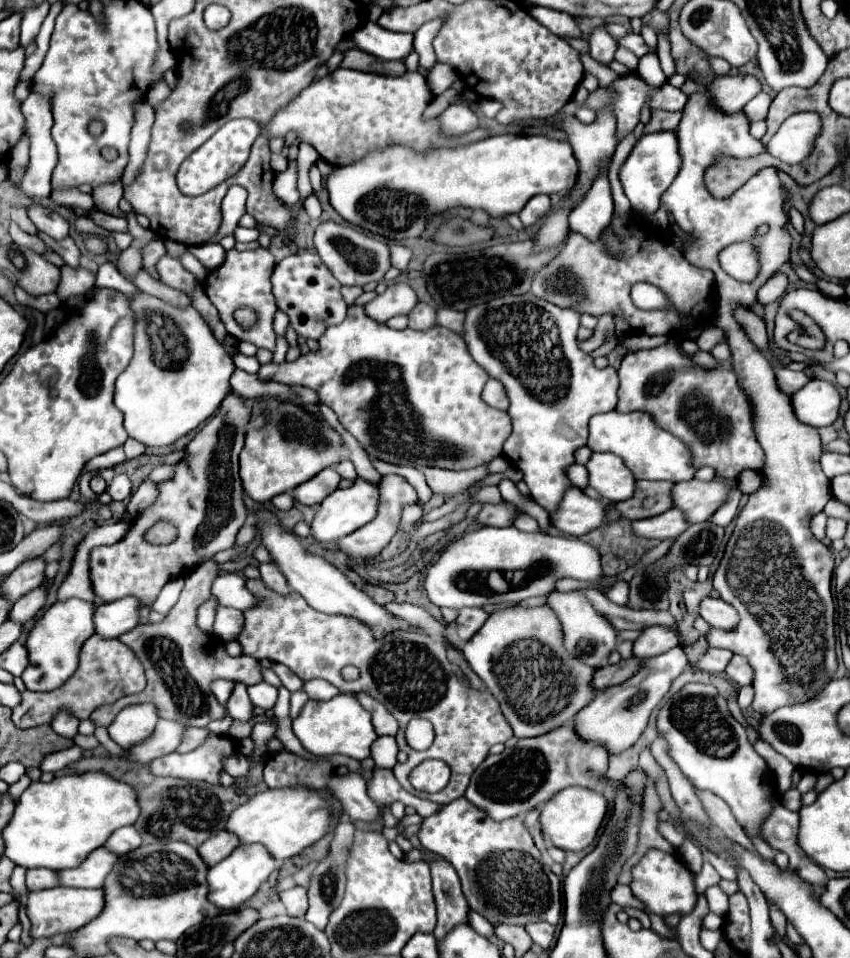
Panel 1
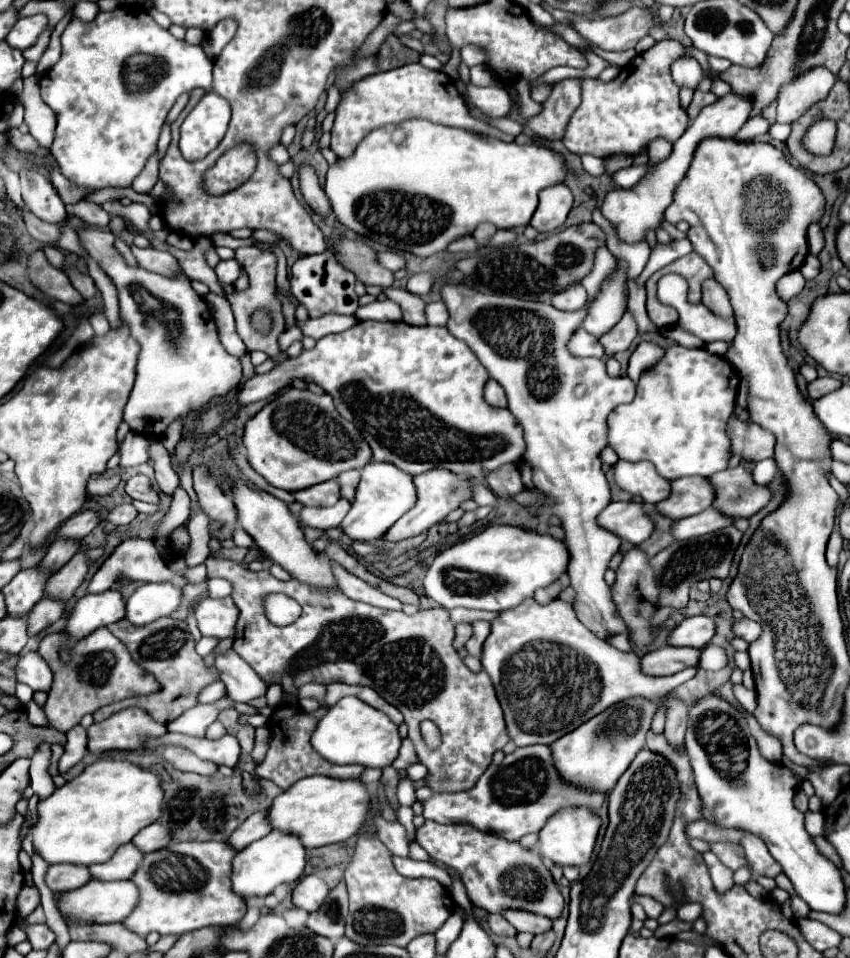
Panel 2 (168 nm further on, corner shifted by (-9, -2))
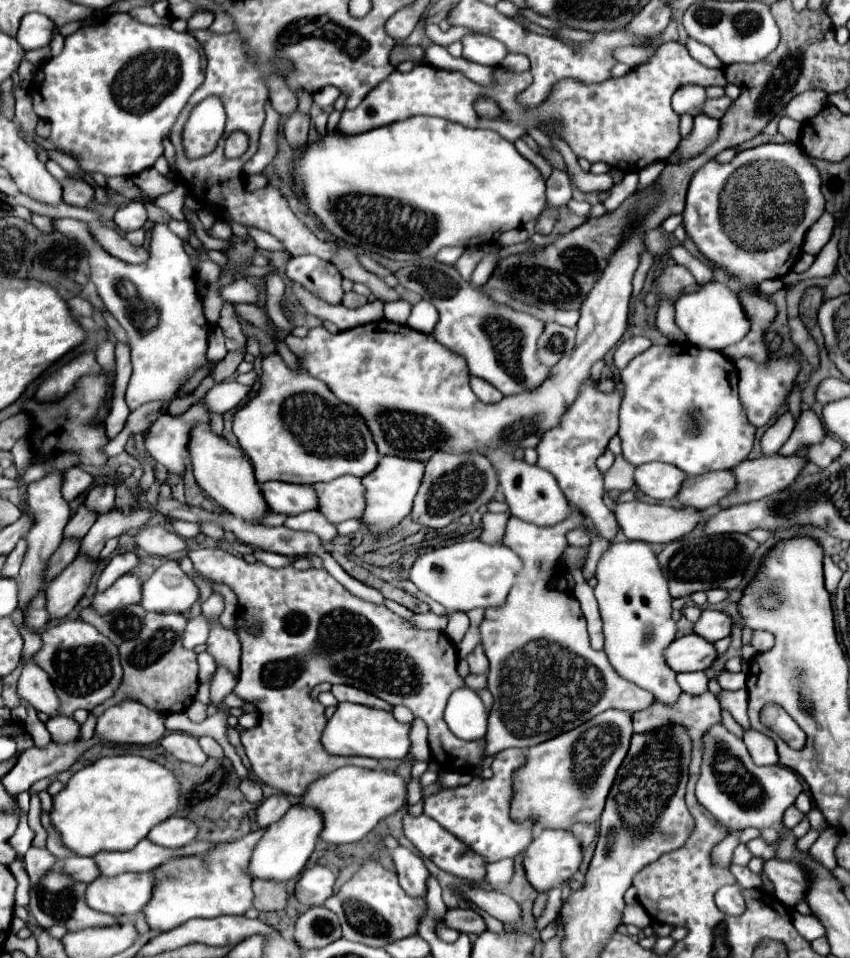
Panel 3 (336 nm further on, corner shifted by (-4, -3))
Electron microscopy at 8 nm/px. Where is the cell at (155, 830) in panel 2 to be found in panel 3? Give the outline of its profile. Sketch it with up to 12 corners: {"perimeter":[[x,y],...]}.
{"perimeter":[[168,818],[148,832],[164,848],[186,846],[196,836],[190,820]]}

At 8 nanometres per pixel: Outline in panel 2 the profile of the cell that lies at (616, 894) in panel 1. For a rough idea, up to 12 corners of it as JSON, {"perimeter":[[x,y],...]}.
{"perimeter":[[633,895],[633,901],[645,909],[647,917],[657,919],[663,911],[653,897]]}

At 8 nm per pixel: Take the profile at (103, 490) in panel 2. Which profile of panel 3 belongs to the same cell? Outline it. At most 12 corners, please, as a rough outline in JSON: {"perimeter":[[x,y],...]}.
{"perimeter":[[80,466],[64,474],[62,494],[70,502],[94,486]]}

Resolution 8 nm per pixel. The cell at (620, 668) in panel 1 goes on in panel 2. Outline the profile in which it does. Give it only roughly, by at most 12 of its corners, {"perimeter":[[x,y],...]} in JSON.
{"perimeter":[[667,645],[641,657],[643,673],[673,675],[699,663],[703,649]]}

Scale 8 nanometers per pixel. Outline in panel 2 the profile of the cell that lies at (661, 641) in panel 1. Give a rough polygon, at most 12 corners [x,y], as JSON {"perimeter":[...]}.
{"perimeter":[[707,615],[683,619],[669,645],[705,647],[715,635]]}

